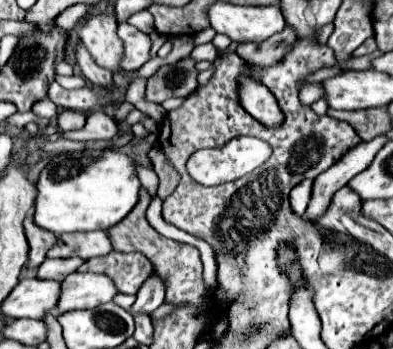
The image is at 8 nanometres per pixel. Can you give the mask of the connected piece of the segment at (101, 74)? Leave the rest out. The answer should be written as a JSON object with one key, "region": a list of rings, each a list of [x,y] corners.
{"region":[[[83,42],[77,44],[75,54],[77,54],[77,64],[79,64],[79,68],[81,68],[81,72],[83,72],[83,76],[85,76],[87,82],[91,82],[95,86],[103,86],[103,88],[107,88],[107,86],[113,84],[113,72],[107,70],[107,68],[103,68],[103,66],[99,66],[91,58],[91,54],[83,46]]]}

